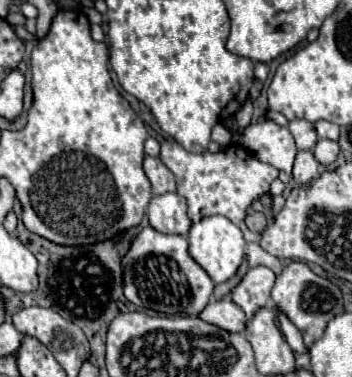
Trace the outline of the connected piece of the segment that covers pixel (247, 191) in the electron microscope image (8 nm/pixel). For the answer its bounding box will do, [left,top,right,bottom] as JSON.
[161,140,277,224]

